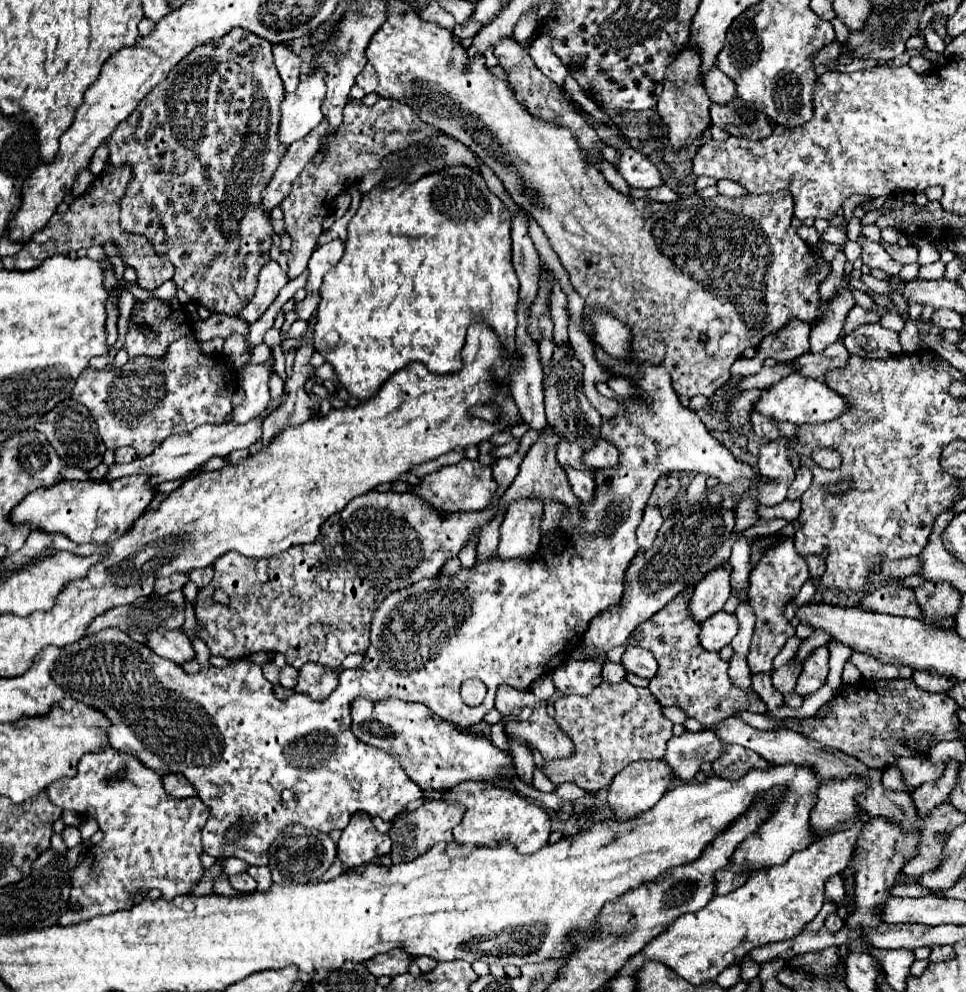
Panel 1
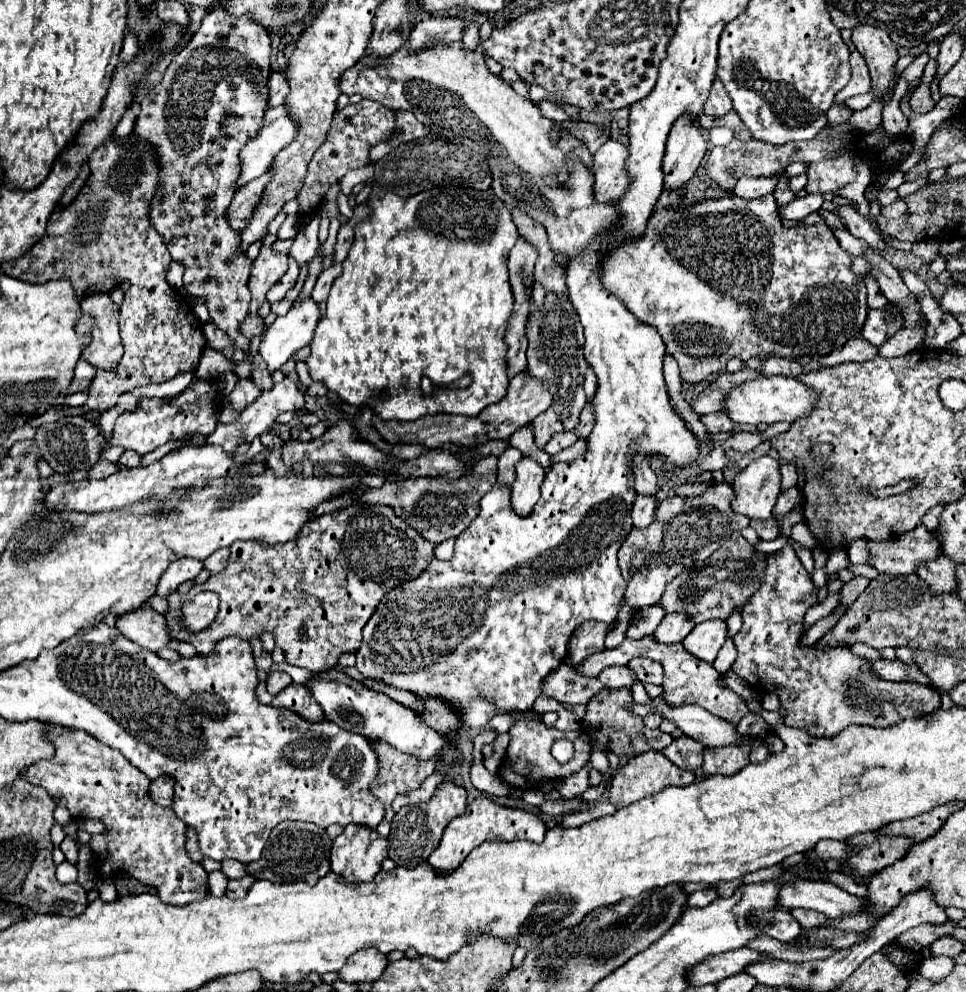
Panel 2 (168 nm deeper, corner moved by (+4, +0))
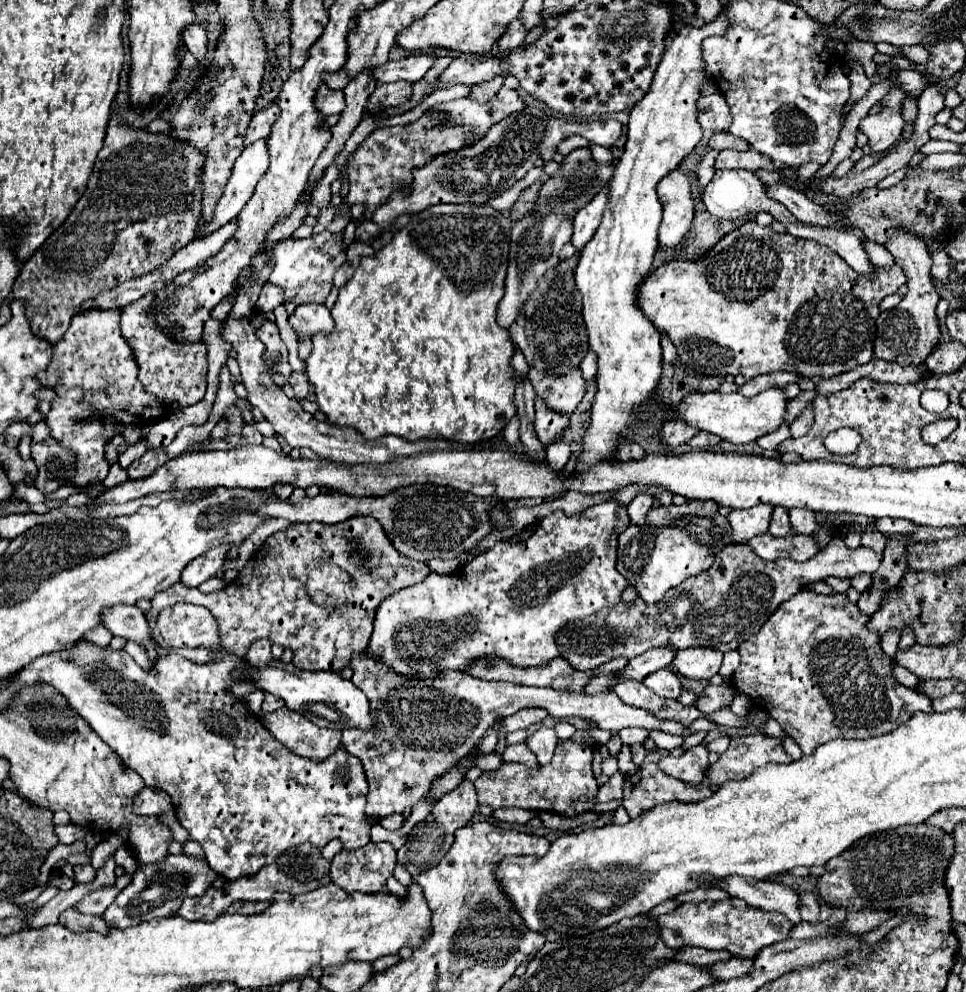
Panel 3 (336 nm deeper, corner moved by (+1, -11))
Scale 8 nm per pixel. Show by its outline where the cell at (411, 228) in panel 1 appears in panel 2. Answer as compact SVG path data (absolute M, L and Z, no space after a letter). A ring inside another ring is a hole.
M436 187L406 199L396 197L394 193L386 193L382 199L376 201L368 201L370 207L370 217L366 217L364 221L360 221L354 231L354 243L350 247L350 253L346 257L346 261L342 263L342 273L336 277L332 291L328 295L326 301L326 313L324 317L318 321L316 325L316 333L314 339L310 343L310 357L306 359L306 365L310 369L310 377L314 381L324 381L326 387L330 391L334 391L336 395L340 395L340 399L344 403L350 403L354 407L360 405L370 405L374 409L376 415L380 415L382 419L396 419L396 421L414 421L420 419L428 413L460 413L460 415L468 415L474 417L476 413L480 413L480 409L498 403L508 389L508 371L506 371L506 341L504 341L504 333L508 329L508 321L512 317L512 285L510 285L510 275L508 275L508 253L512 249L512 245L518 241L518 233L516 233L516 225L512 221L510 209L506 205L490 205L490 201L482 191L474 191L474 189L466 189L466 187ZM466 371L472 373L472 383L466 389L450 388L450 383L458 381ZM426 375L430 377L430 381L434 385L438 385L440 389L432 394L432 397L424 397L420 393L420 377ZM382 389L388 391L386 397L382 397Z

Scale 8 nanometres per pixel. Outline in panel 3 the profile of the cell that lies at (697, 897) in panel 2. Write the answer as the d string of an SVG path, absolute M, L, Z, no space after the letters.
M727 898L725 902L707 900L679 904L671 914L659 916L657 920L661 938L673 950L679 950L683 946L701 946L707 950L727 950L733 956L741 958L753 958L761 948L785 940L789 936L789 930L793 928L793 924L785 916L779 916L777 912L759 912L759 908L751 908L739 898Z

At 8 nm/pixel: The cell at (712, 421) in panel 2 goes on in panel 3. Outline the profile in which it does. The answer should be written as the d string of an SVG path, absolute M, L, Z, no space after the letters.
M697 432L697 436L693 436L691 440L687 440L687 444L691 448L713 448L719 442L721 442L719 436L713 436L709 432Z

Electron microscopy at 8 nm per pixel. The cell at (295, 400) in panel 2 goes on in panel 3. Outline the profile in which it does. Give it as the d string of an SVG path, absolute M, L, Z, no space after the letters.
M292 372L289 383L292 384L297 400L303 400L307 396L307 392L309 392L309 380L307 380L305 372Z

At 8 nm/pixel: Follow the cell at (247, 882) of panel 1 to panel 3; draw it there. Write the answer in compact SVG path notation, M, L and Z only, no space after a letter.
M239 902L239 914L259 914L269 908L269 902Z

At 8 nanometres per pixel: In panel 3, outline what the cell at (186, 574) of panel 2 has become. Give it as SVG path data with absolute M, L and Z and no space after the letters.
M225 544L223 548L213 548L211 552L205 552L203 556L195 558L191 564L187 564L187 568L181 574L181 582L195 588L201 582L205 582L207 578L215 576L217 570L223 566L223 560L227 558L231 550L231 544Z

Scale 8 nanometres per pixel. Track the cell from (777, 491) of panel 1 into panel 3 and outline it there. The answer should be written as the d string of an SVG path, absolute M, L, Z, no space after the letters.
M759 504L749 510L731 510L729 524L731 524L731 542L743 544L751 540L751 536L765 534L769 528L773 506L771 504Z

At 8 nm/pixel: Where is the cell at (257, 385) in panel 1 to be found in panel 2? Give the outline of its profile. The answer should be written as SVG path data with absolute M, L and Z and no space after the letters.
M306 299L304 303L292 307L286 315L276 317L270 329L262 335L262 345L258 349L260 357L268 365L268 373L274 373L298 349L310 345L318 315L318 305L312 299Z

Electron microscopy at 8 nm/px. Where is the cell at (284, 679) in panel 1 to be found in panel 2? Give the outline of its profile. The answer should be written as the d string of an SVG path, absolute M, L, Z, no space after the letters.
M272 671L270 675L268 675L268 681L266 681L266 685L268 685L268 691L272 693L272 695L278 695L284 687L288 687L292 683L292 679L290 679L290 675L288 673L284 673L284 671Z

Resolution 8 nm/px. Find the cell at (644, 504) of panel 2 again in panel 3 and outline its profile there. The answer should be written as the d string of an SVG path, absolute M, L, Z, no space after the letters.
M639 492L639 494L627 504L627 514L629 514L631 522L635 522L635 524L641 526L641 524L645 522L647 512L651 510L651 506L653 506L653 496L647 494L647 492Z

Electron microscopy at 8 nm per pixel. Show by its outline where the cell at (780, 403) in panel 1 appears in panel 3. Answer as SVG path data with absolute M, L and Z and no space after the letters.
M765 390L753 398L747 398L739 392L733 394L721 394L721 392L693 392L679 402L675 408L675 416L681 418L685 424L691 424L703 432L715 434L721 440L727 440L731 444L747 444L753 442L773 430L777 430L783 424L785 416L785 398L783 390Z

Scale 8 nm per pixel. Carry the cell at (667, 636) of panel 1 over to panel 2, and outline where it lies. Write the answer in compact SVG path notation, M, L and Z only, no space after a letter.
M646 635L642 639L624 639L620 647L608 651L600 651L600 653L594 653L590 655L582 665L578 665L576 669L582 673L582 675L588 675L588 677L598 677L598 673L604 669L604 667L610 667L610 665L622 665L622 661L626 659L632 659L632 657L650 657L658 663L662 663L664 667L664 681L662 681L662 699L672 705L672 707L680 707L680 705L686 705L686 703L692 703L692 705L700 705L704 707L706 711L710 711L712 715L716 717L722 717L726 721L730 721L732 725L738 725L740 719L744 715L750 713L750 707L744 699L740 699L732 689L728 687L722 687L720 685L720 679L722 675L712 667L712 663L708 661L700 661L698 657L692 657L692 653L688 653L684 649L682 643L672 643L672 645L664 645L660 641L654 639L654 635Z

